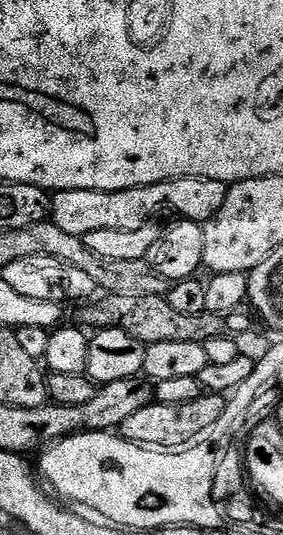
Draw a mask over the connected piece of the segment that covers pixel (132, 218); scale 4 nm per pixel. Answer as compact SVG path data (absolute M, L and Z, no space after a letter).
M182 176L178 180L165 180L152 186L119 192L64 190L53 193L50 216L60 230L81 238L92 234L92 230L140 230L140 226L151 223L161 208L175 208L181 219L205 225L220 210L220 206L224 206L227 187L224 182L212 178Z

